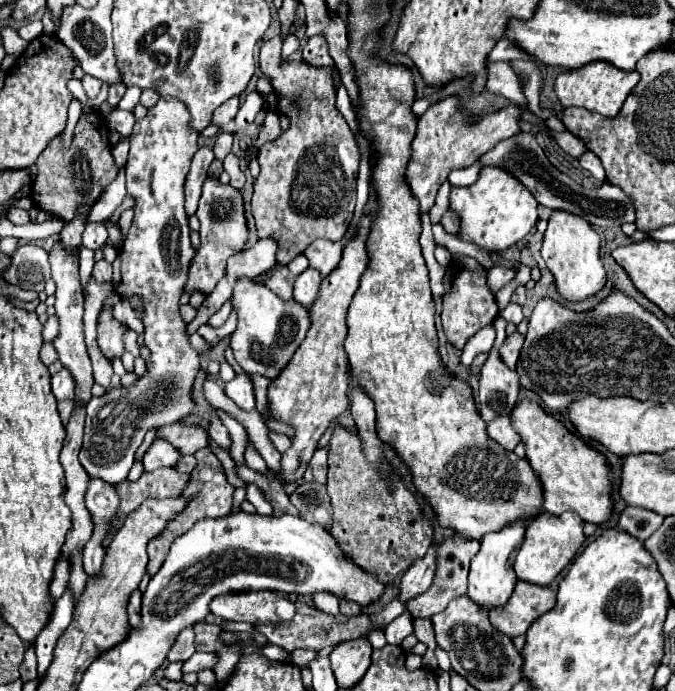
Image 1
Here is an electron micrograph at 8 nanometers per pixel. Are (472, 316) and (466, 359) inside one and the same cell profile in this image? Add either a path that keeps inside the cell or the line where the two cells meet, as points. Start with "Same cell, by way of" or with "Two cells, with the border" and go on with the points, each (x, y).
Two cells, with the border (463, 350), (467, 341), (474, 337), (475, 333), (493, 324)

